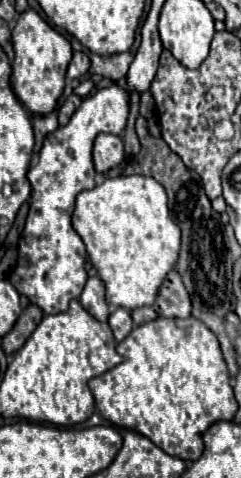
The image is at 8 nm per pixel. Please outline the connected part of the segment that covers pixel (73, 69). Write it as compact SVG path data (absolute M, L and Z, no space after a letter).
M74 52L74 58L68 66L68 78L74 80L74 78L80 78L88 72L90 68L90 58L84 54L84 52Z

